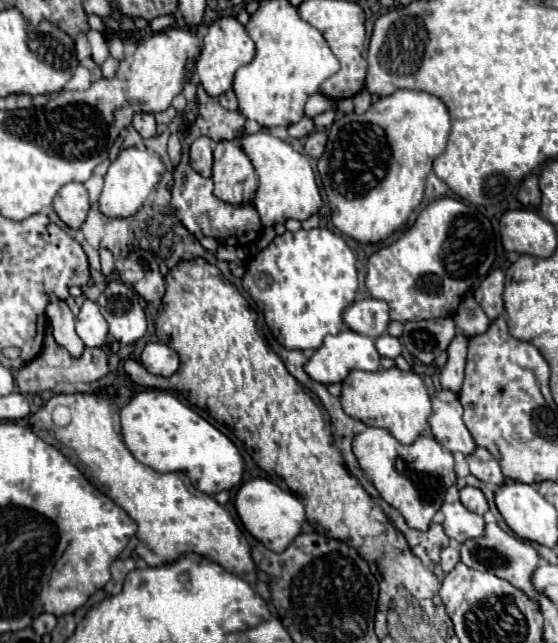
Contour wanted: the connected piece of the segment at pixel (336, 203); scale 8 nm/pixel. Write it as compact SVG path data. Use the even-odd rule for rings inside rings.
M396 90L388 98L378 98L364 114L338 114L328 130L326 152L318 160L318 170L330 202L334 226L358 242L380 242L404 226L410 212L424 198L426 176L432 170L434 158L444 152L448 134L448 108L440 98L428 92Z

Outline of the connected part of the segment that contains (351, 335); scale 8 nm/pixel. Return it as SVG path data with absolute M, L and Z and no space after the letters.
M342 330L336 336L326 336L324 344L314 352L314 356L306 364L308 376L324 386L344 382L352 370L364 370L364 372L380 370L380 354L376 352L374 340L352 330Z

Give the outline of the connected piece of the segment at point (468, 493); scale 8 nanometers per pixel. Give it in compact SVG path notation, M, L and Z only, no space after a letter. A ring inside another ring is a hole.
M464 486L460 490L460 502L470 510L470 512L476 512L476 514L484 514L488 512L488 500L484 496L484 492L480 488L474 488L474 486Z

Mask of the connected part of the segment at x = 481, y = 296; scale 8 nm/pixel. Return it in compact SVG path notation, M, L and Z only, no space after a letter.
M492 270L474 292L476 302L482 306L482 310L490 320L496 320L498 316L504 314L502 290L504 290L504 272Z

